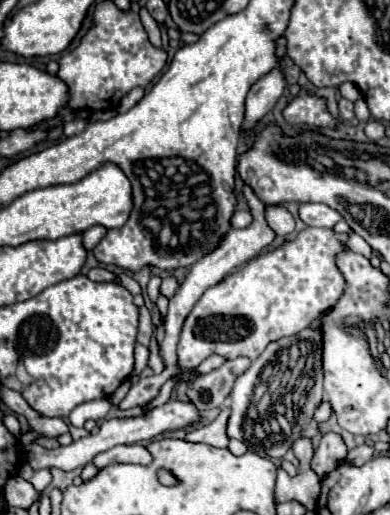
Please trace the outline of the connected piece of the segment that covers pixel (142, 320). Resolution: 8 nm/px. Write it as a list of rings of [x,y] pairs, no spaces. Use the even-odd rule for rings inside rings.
[[[144,305],[139,308],[139,326],[137,332],[137,342],[148,346],[153,335],[153,325],[151,315],[147,307]]]

